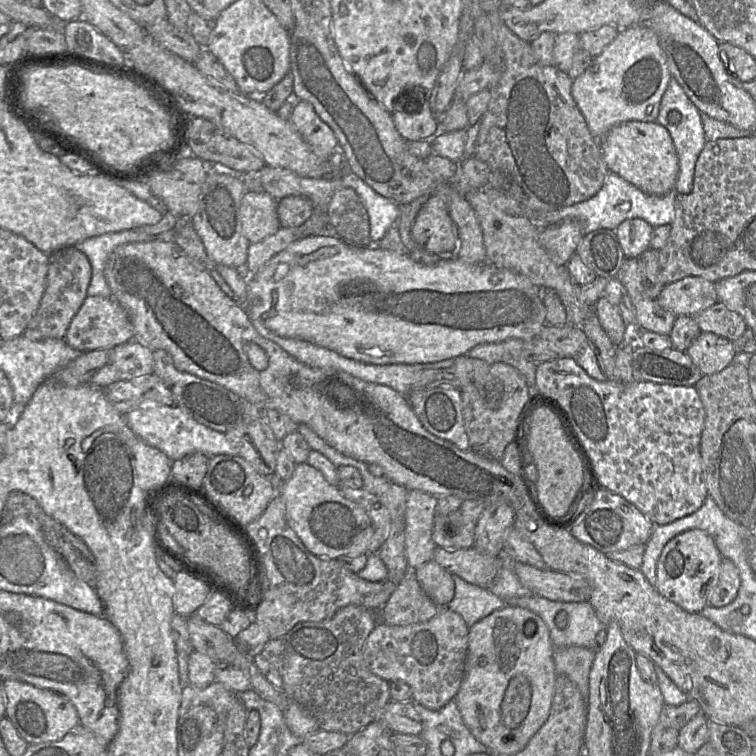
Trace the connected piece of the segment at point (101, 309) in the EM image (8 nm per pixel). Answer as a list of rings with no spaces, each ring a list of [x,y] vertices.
[[[111,295],[109,297],[87,296],[72,319],[64,339],[71,348],[83,353],[96,350],[111,350],[131,341],[134,337],[134,328],[128,314]]]

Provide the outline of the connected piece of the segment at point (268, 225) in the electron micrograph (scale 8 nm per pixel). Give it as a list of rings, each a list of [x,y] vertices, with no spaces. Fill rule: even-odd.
[[[248,191],[240,204],[242,231],[250,244],[258,243],[275,234],[280,228],[277,203],[265,191]]]

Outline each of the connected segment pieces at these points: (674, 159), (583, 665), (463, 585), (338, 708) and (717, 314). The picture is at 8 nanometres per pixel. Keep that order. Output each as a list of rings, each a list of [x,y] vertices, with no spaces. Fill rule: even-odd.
[[[626,121],[613,126],[599,139],[609,172],[619,175],[650,195],[664,195],[675,185],[679,159],[669,132],[657,121]]]
[[[568,646],[555,648],[553,654],[557,673],[568,677],[578,688],[585,702],[589,701],[589,675],[596,654],[590,648]]]
[[[457,575],[453,579],[455,594],[446,607],[459,614],[468,627],[507,605],[488,589],[470,584]]]
[[[347,605],[326,621],[298,623],[285,635],[270,639],[260,652],[281,675],[282,692],[304,708],[316,720],[320,730],[352,736],[377,720],[391,701],[390,683],[373,674],[363,658],[363,645],[379,622],[375,612],[359,605]]]
[[[717,302],[693,316],[702,332],[710,332],[731,341],[748,329],[744,318],[724,304]]]

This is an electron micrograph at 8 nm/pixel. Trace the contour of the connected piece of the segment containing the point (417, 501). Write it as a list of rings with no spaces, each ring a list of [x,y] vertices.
[[[410,490],[405,511],[405,549],[410,570],[432,561],[437,548],[433,528],[438,498],[419,490]]]

